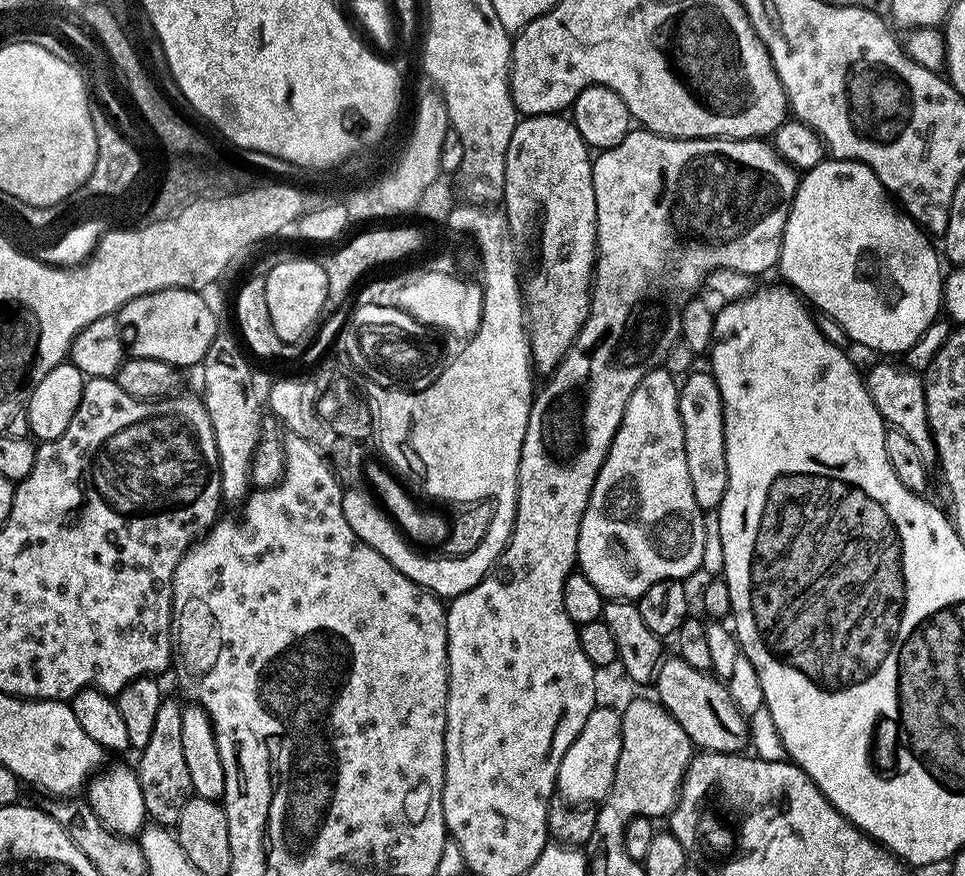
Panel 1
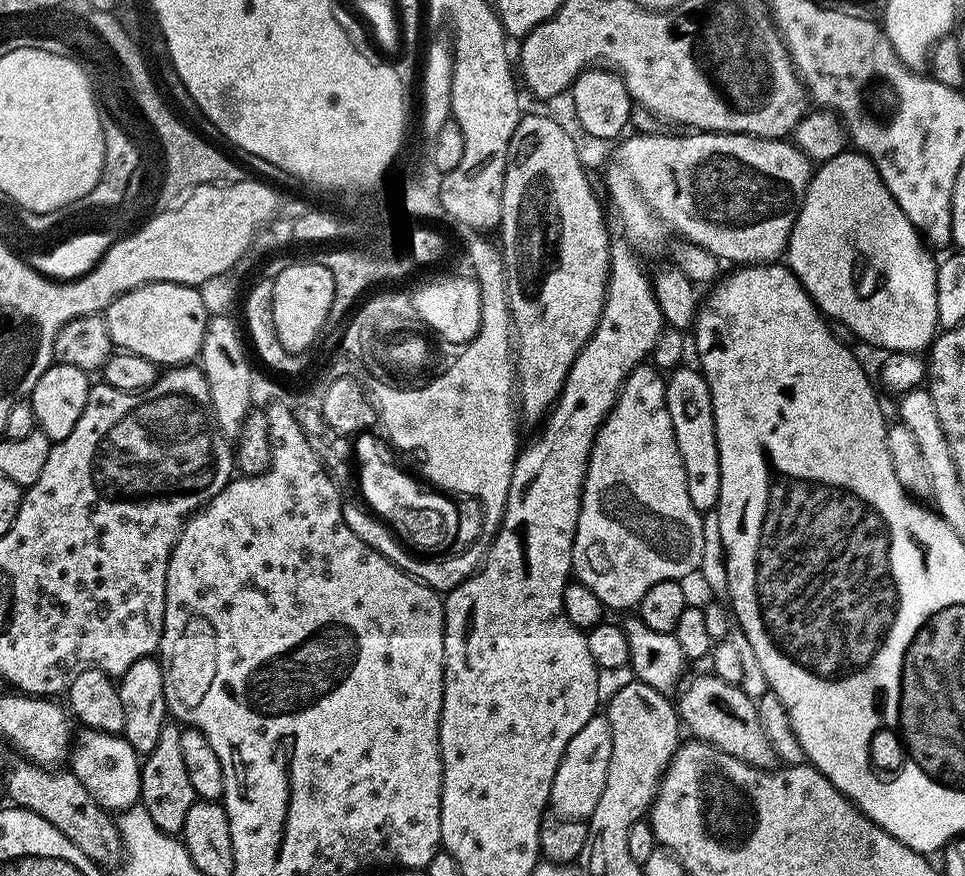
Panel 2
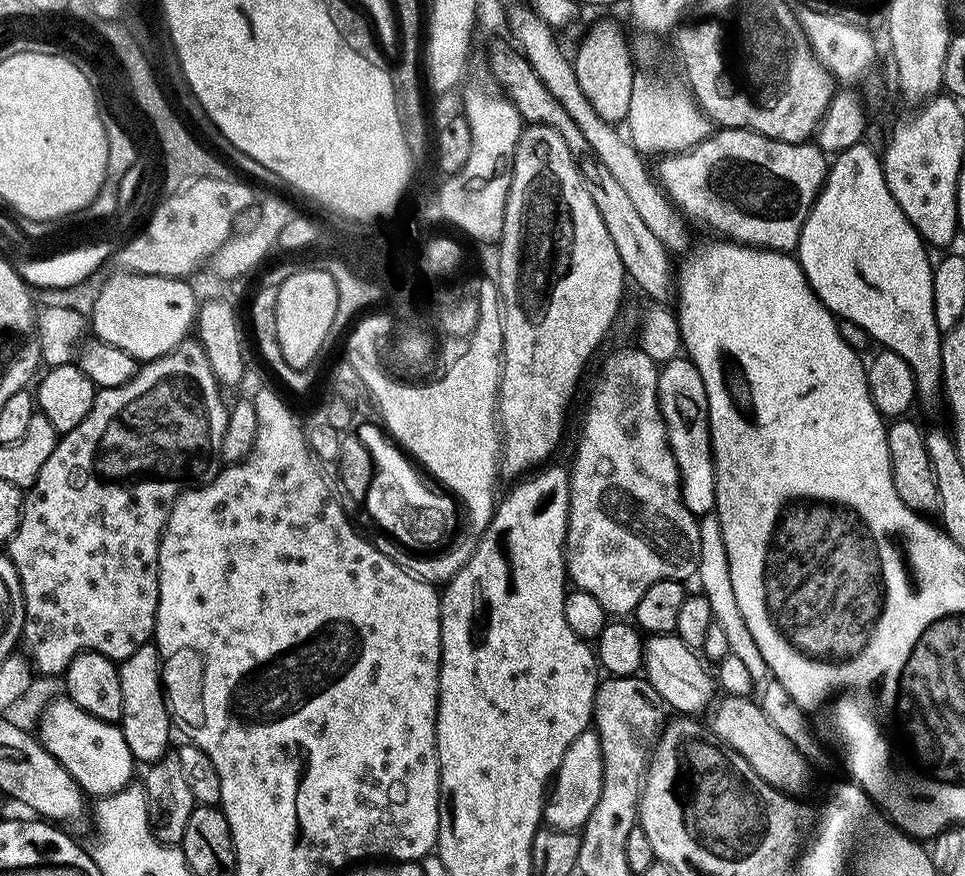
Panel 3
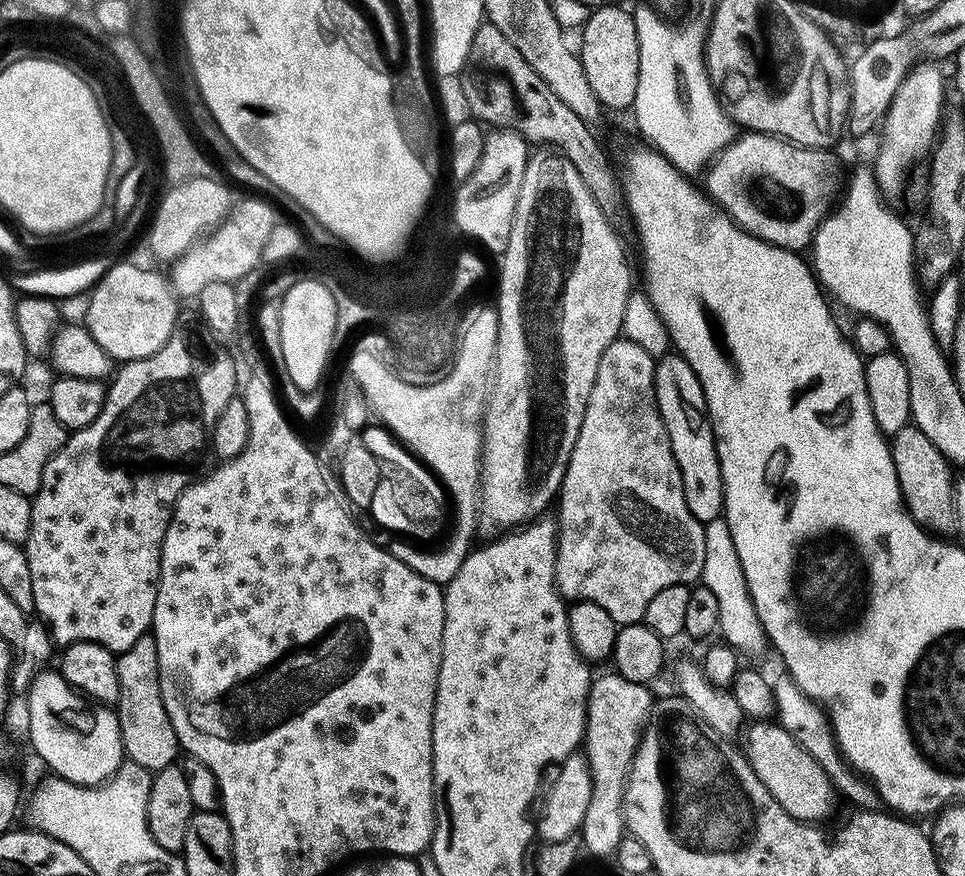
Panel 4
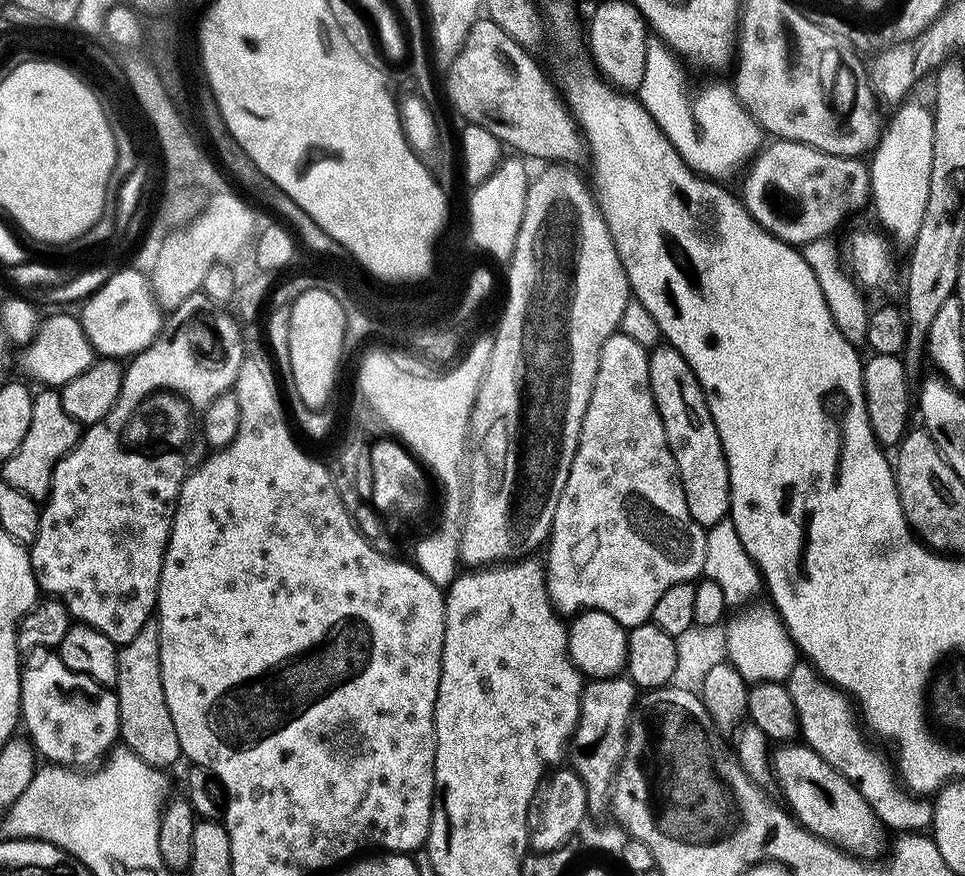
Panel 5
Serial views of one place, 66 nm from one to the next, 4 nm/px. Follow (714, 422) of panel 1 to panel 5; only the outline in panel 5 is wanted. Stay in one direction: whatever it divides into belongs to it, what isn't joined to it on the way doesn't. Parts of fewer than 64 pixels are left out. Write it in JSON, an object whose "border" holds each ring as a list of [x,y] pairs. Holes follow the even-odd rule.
{"border":[[[661,342],[649,351],[648,365],[650,390],[654,394],[662,426],[666,430],[666,442],[676,463],[680,485],[686,494],[690,518],[694,518],[694,522],[707,530],[725,519],[732,507],[730,474],[718,430],[710,418],[708,403],[704,400],[704,391],[694,370],[690,370],[686,358],[682,358],[678,350],[674,350],[667,342]]]}

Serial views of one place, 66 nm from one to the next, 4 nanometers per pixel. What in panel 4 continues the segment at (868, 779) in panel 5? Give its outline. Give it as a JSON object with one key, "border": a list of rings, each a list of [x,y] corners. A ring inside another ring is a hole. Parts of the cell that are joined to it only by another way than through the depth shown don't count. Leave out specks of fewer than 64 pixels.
{"border":[[[781,674],[778,678],[775,677],[772,693],[776,699],[774,716],[780,727],[785,728],[793,736],[798,742],[798,746],[802,746],[802,750],[806,750],[806,754],[810,754],[810,758],[814,758],[814,762],[818,762],[818,766],[822,766],[822,770],[830,778],[830,782],[835,786],[837,793],[843,799],[845,796],[850,803],[856,804],[852,806],[857,809],[879,809],[882,804],[880,795],[876,793],[871,783],[844,759],[840,745],[836,743],[836,736],[832,733],[832,721],[829,720],[827,711],[821,708],[816,701],[811,700],[787,674]]]}

